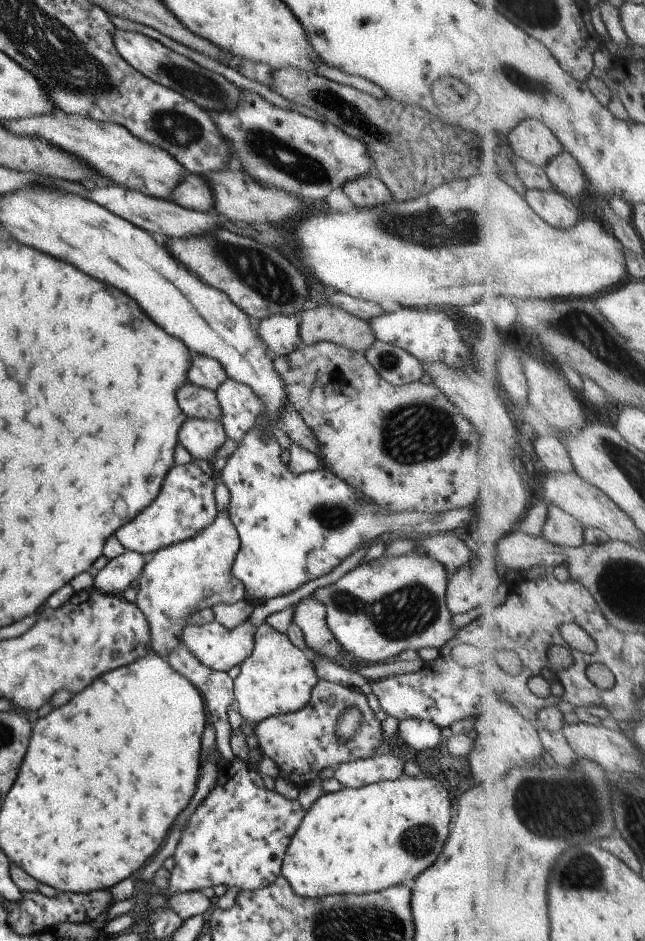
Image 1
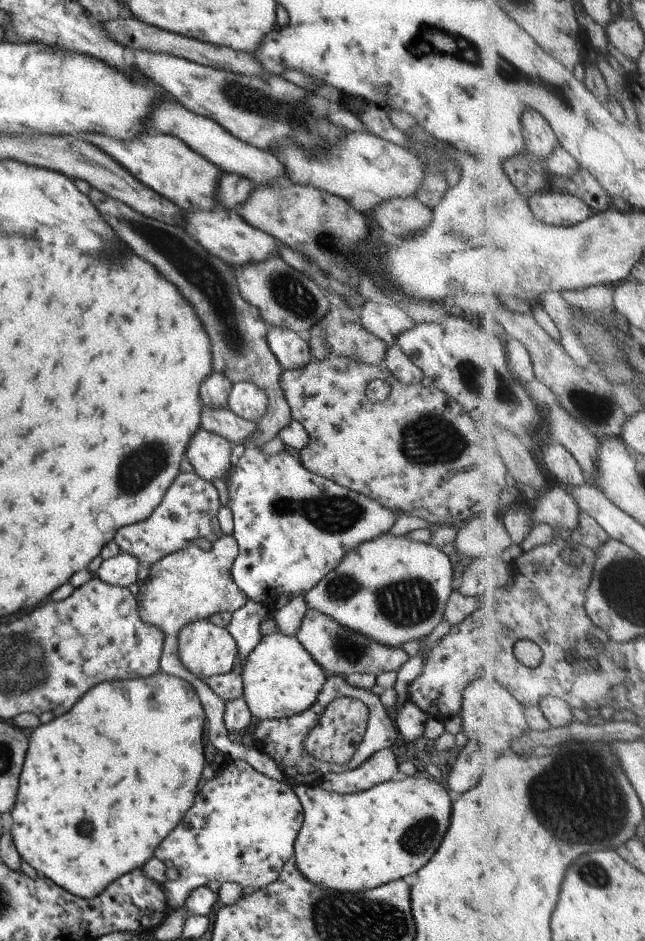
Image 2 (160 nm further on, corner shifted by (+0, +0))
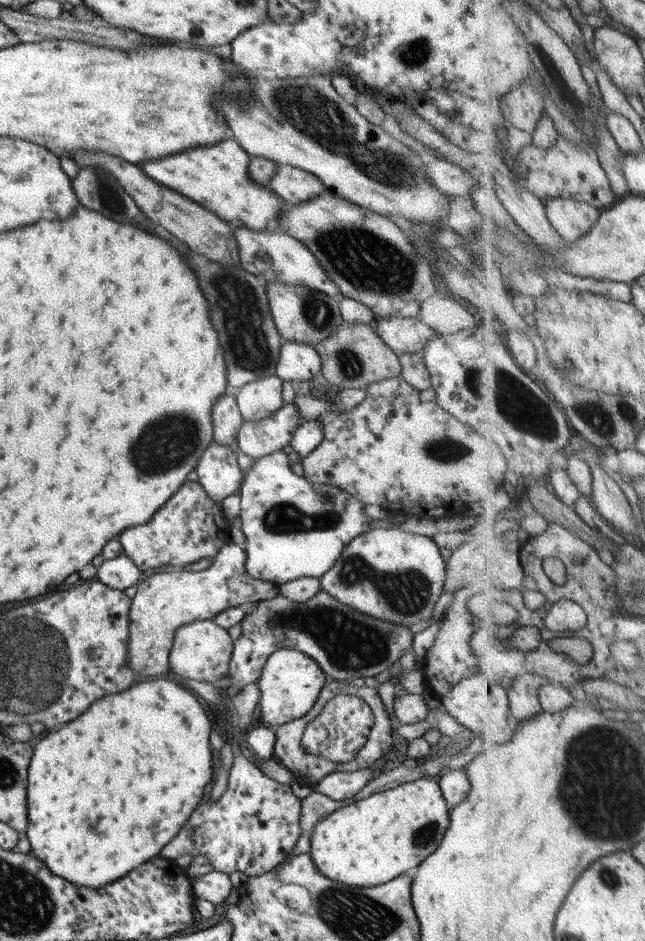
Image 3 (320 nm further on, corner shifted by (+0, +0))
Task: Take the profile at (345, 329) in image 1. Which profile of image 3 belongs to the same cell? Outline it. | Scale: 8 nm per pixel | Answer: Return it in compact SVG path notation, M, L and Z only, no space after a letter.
M343 321L330 337L314 347L321 359L321 374L329 386L365 391L371 383L400 376L400 364L395 354L367 325L352 325Z

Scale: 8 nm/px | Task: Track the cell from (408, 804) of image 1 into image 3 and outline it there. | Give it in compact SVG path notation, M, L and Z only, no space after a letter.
M422 777L334 810L311 831L309 854L316 870L328 879L351 887L375 887L427 858L437 848L447 820L436 779Z

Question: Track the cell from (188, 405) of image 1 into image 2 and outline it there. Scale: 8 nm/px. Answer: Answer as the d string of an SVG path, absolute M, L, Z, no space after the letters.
M202 404L200 410L200 428L222 436L232 446L236 444L242 444L244 448L245 446L249 446L246 443L250 440L254 429L257 427L257 422L241 419L227 408L212 409Z

